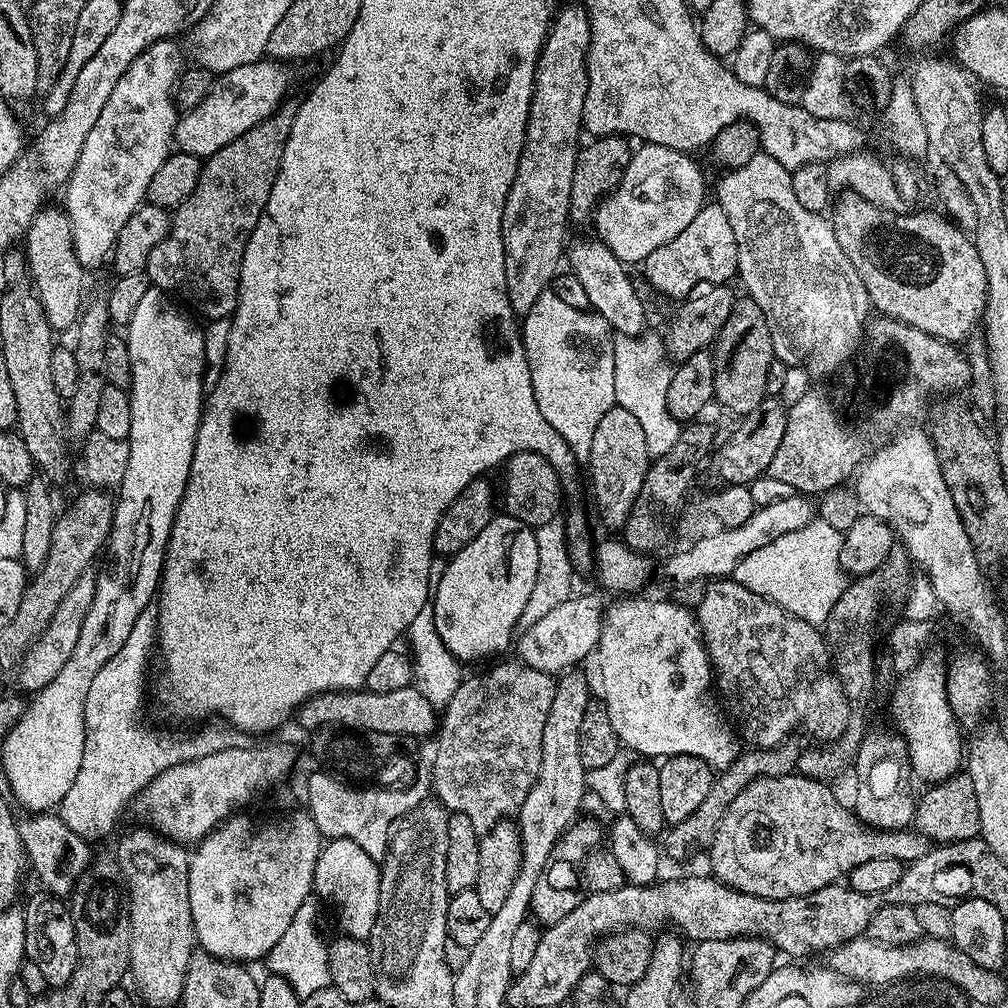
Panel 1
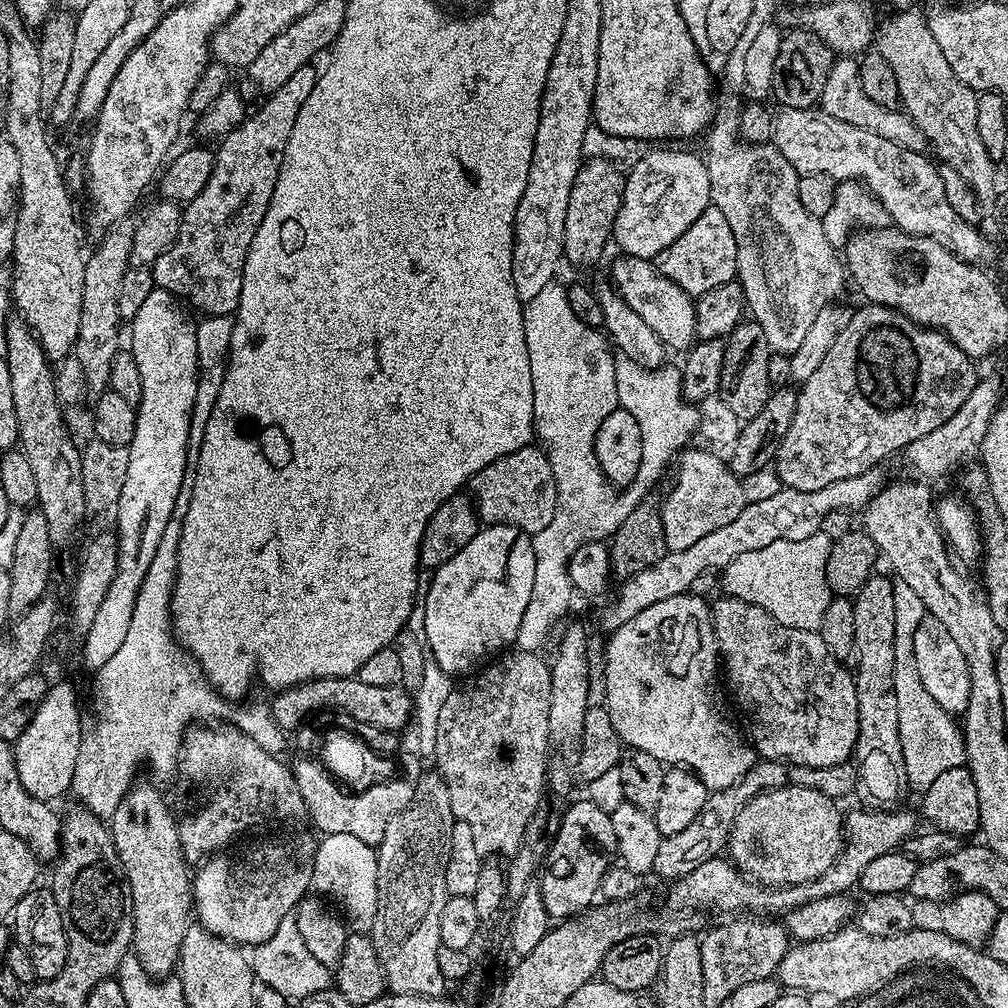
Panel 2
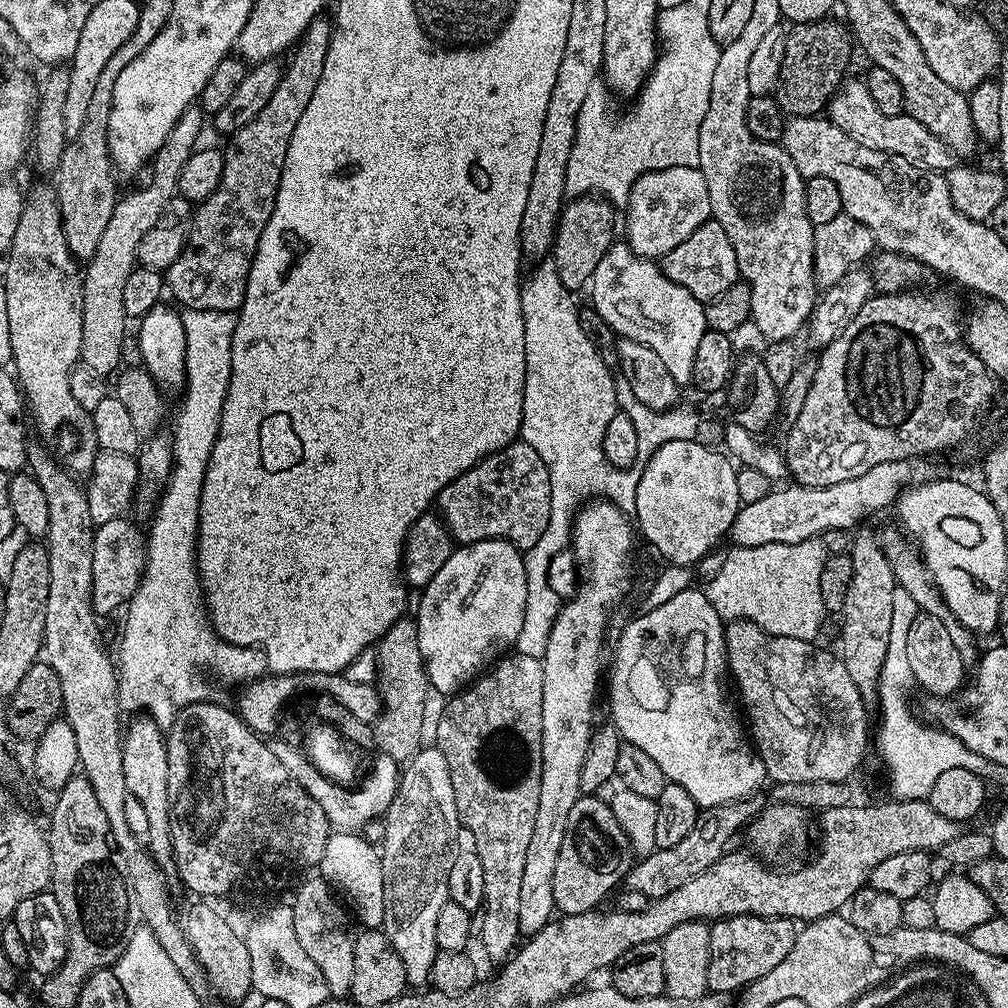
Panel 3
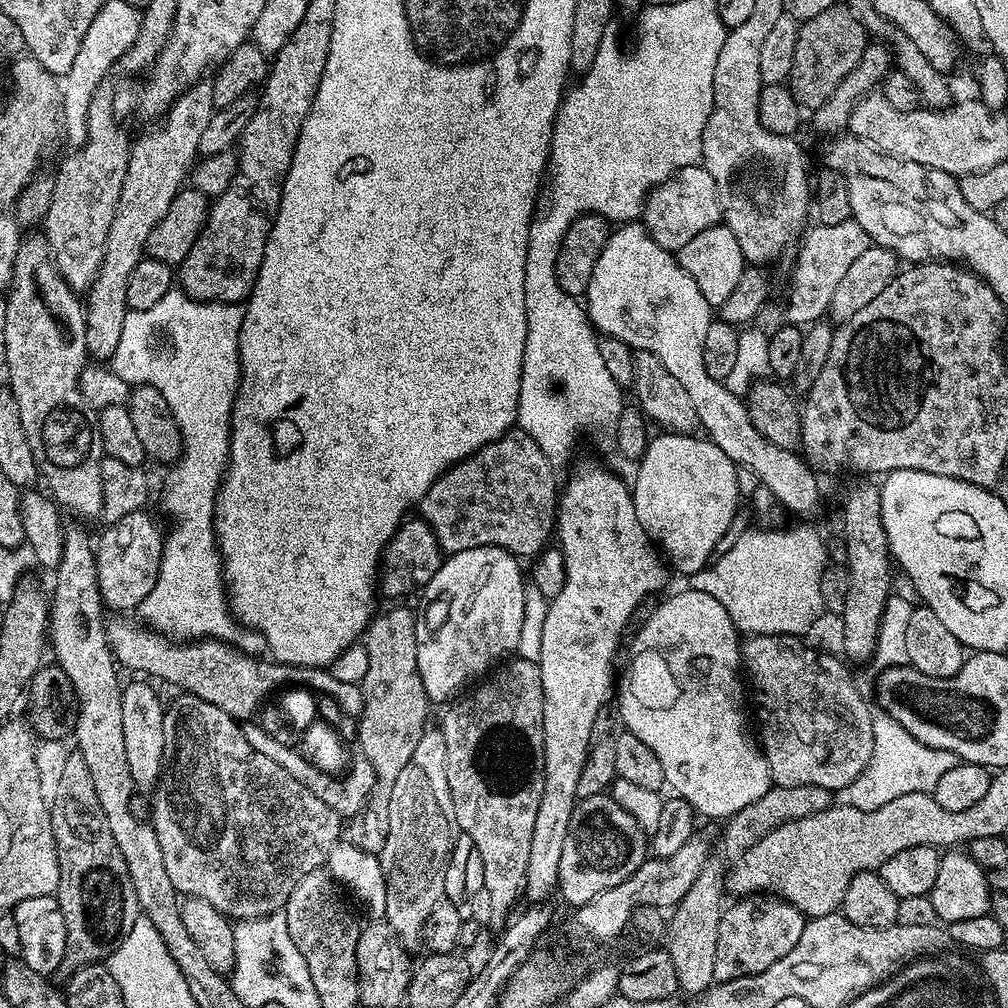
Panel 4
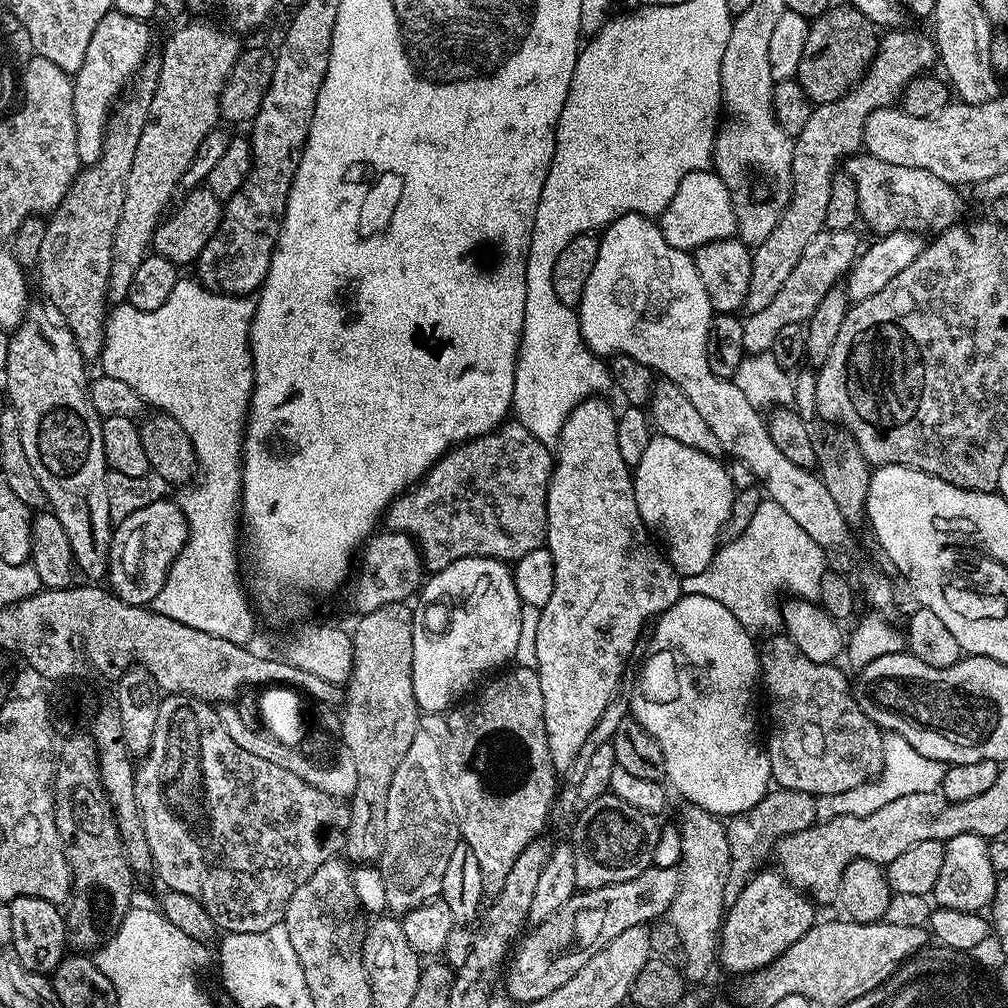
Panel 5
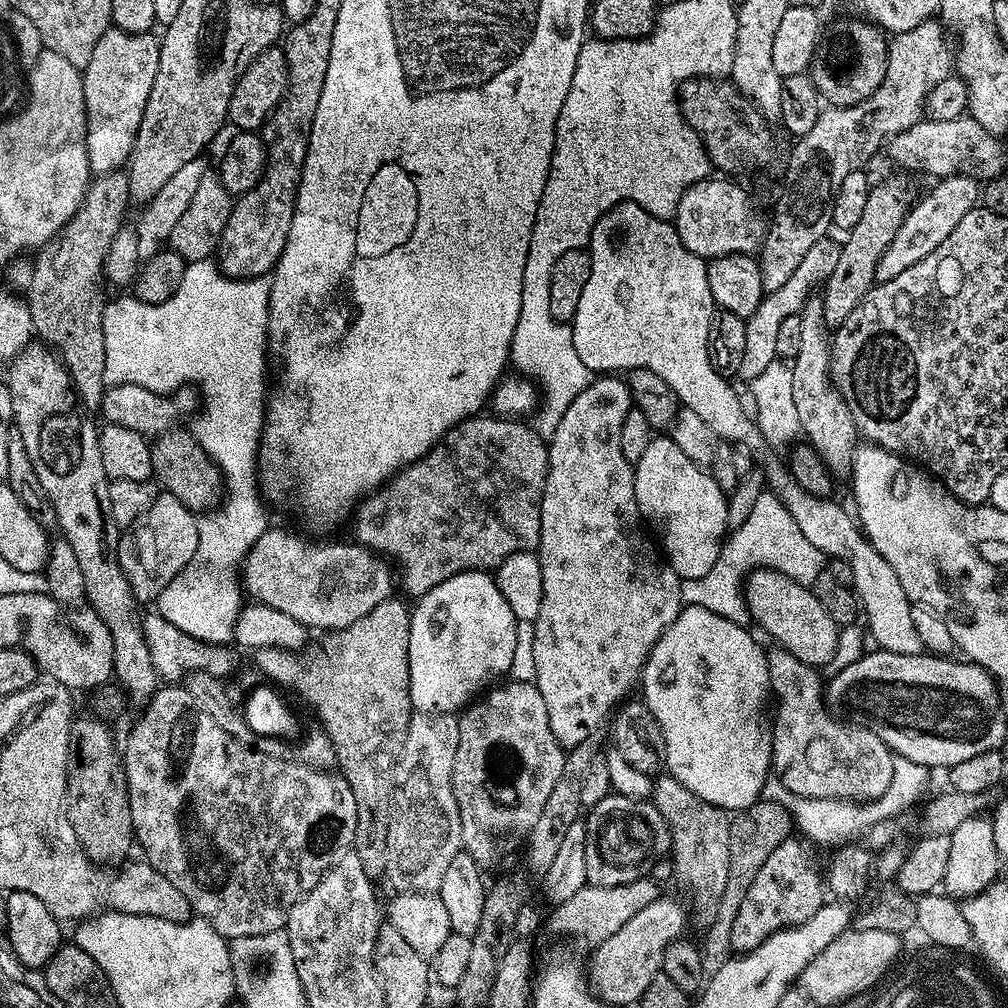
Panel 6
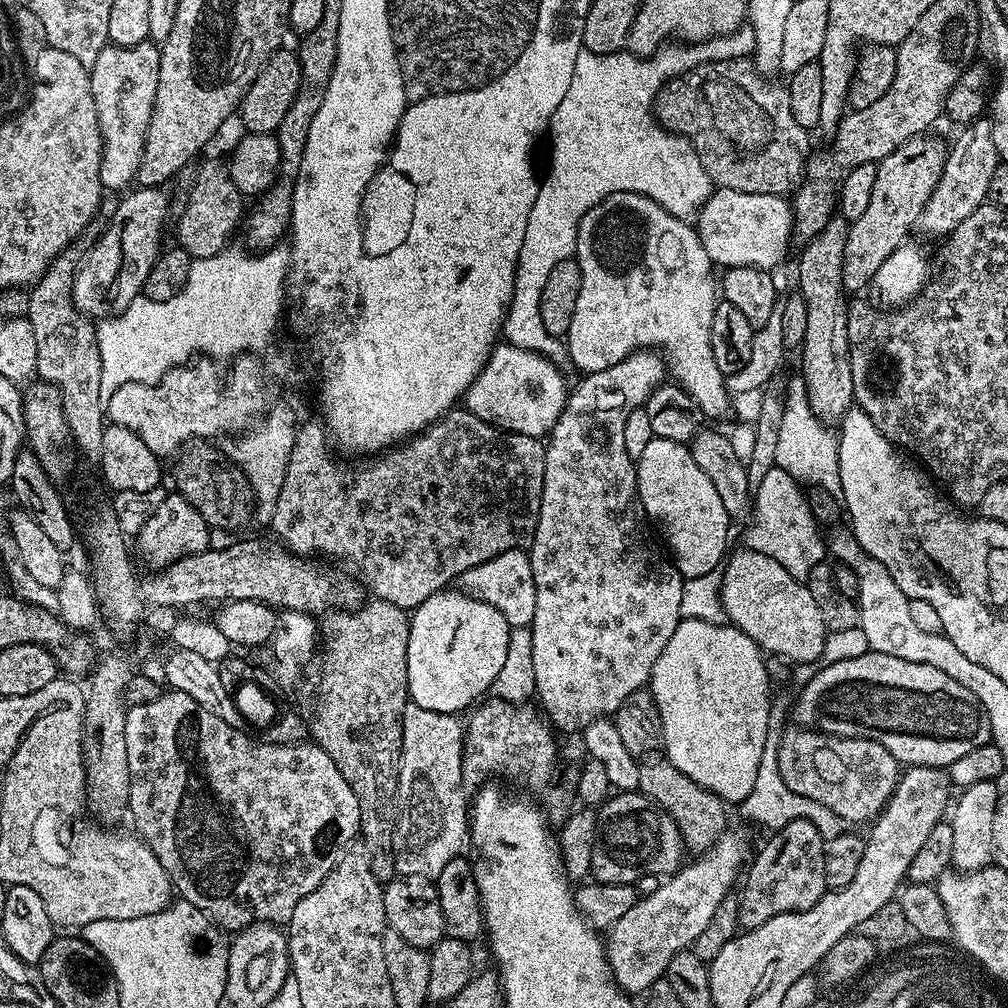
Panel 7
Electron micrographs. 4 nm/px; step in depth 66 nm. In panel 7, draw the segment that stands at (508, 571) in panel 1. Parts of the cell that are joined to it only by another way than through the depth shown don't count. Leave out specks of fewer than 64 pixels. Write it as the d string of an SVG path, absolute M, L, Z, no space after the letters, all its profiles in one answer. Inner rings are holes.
M464 590L452 591L435 592L411 613L408 621L410 638L406 646L408 699L411 703L422 706L422 710L460 714L463 708L471 709L489 695L495 679L506 663L511 634L506 618L494 606Z

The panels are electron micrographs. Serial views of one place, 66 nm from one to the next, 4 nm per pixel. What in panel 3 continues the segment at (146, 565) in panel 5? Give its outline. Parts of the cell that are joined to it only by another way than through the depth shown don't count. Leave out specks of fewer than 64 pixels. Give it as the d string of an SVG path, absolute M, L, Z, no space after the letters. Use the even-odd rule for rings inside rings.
M119 516L110 522L95 525L94 558L90 574L92 575L92 608L97 617L108 616L116 607L127 605L134 590L140 584L144 574L146 561L146 544L142 539L142 532L128 521Z

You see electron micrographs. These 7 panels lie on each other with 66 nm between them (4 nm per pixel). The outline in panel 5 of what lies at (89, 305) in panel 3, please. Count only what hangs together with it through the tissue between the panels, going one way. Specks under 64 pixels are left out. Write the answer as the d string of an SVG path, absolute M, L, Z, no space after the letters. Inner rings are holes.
M208 18L196 19L200 20L174 29L160 52L158 90L154 90L146 126L142 138L138 138L138 150L134 150L134 166L130 166L130 178L126 182L126 202L122 202L122 218L118 218L118 230L112 243L108 279L108 298L112 302L127 301L134 270L138 270L144 257L149 255L152 236L166 209L173 203L172 195L180 188L182 174L186 174L190 162L194 162L198 142L202 142L202 138L206 138L206 134L222 120L222 86L226 86L234 62L238 62L242 43L235 31L219 28Z

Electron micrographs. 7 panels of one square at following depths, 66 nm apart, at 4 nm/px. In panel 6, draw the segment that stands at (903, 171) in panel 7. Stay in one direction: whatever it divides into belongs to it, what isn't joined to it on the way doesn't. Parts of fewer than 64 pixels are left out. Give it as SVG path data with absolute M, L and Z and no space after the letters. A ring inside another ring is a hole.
M892 176L880 182L878 180L873 185L861 217L853 228L847 229L845 236L848 237L840 244L834 272L822 285L824 320L829 329L835 330L842 322L846 322L846 318L850 318L850 310L854 310L854 306L858 306L864 295L874 287L875 267L891 240L898 234L898 228L913 200L910 186L902 176Z

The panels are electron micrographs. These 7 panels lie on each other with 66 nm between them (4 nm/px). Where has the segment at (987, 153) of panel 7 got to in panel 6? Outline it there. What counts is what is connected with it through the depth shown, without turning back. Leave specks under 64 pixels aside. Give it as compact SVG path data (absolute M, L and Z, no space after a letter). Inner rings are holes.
M971 174L946 176L937 179L933 184L936 185L921 200L919 197L911 205L898 228L898 234L894 236L890 246L879 259L874 274L877 283L892 281L898 274L902 274L903 270L908 270L910 266L914 266L915 262L921 261L930 254L931 250L936 250L955 226L958 226L958 222L962 222L962 218L966 218L966 214L977 207L982 196L981 185L977 177Z

